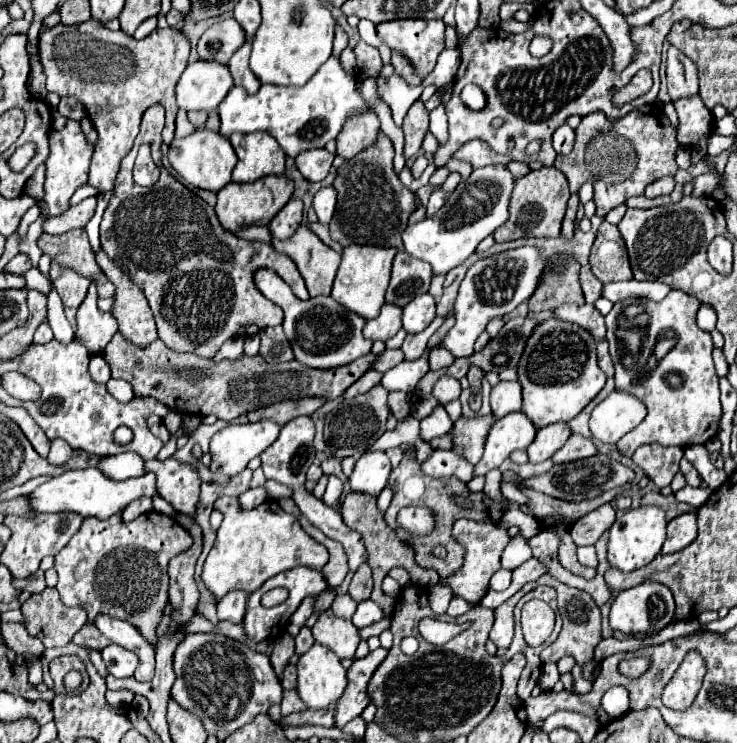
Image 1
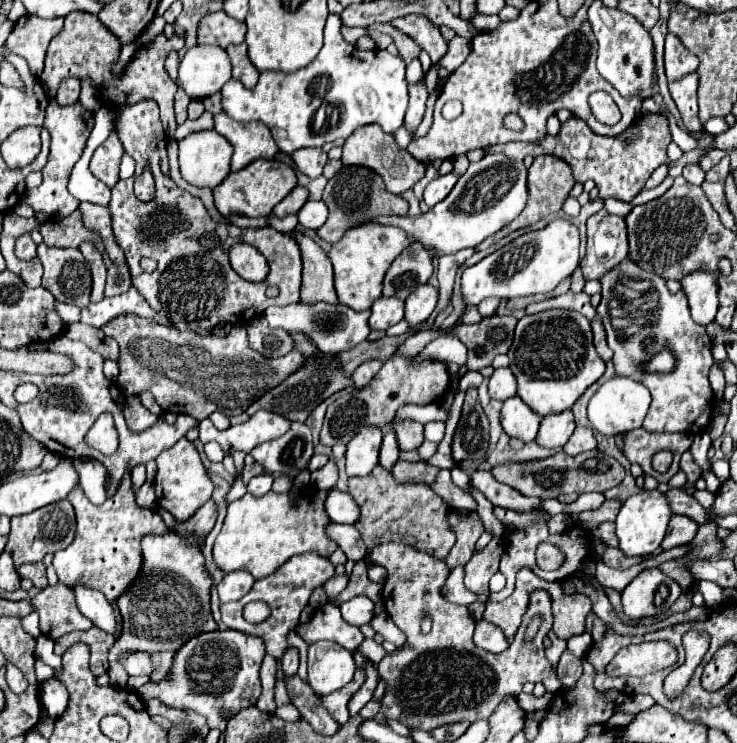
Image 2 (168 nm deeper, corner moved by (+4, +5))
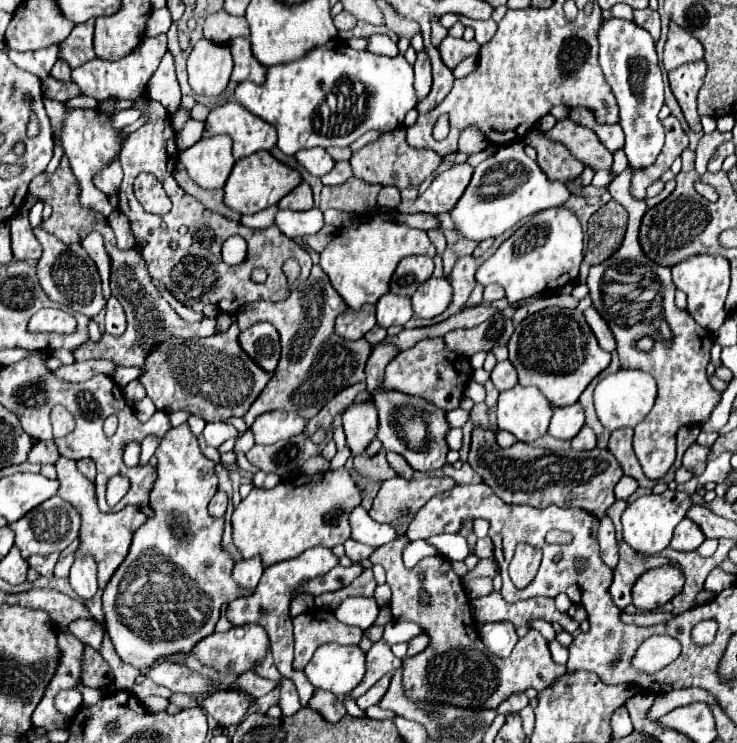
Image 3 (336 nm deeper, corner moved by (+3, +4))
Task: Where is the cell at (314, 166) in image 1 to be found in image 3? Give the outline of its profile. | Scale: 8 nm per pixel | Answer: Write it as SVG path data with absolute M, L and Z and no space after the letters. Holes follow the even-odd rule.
M321 147L303 149L303 151L299 151L295 157L297 157L297 161L299 161L309 173L313 173L313 175L317 175L317 177L323 177L323 175L329 173L329 171L333 169L333 165L335 165L333 157L331 157L325 149L321 149Z

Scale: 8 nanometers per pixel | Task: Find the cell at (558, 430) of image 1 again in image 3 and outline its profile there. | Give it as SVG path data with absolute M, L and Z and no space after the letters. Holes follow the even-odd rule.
M573 403L565 407L555 407L547 433L557 439L573 439L583 425L585 425L585 411L581 403Z

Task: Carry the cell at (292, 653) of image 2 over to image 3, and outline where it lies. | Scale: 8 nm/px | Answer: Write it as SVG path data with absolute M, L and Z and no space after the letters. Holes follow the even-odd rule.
M283 679L283 683L281 683L279 707L281 707L285 717L289 717L289 715L293 715L293 713L297 713L301 709L299 699L297 699L297 689L293 687L293 683L289 683L289 679Z

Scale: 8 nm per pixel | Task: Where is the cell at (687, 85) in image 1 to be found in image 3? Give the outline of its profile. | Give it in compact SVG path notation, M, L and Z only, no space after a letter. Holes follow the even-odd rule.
M669 23L669 37L665 43L663 65L667 71L673 71L681 63L691 63L703 59L703 45L677 23Z

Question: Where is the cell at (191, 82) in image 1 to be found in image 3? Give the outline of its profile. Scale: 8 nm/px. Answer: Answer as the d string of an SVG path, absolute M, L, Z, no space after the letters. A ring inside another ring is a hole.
M199 39L187 59L189 85L197 95L219 97L229 83L233 59L227 45Z

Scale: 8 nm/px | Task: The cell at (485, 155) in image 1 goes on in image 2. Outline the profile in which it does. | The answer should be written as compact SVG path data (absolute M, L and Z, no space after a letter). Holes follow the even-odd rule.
M642 114L638 116L624 134L618 134L614 138L610 136L600 136L594 134L588 124L580 118L570 118L568 122L562 124L558 136L546 136L544 142L536 144L526 144L526 142L508 142L508 144L498 144L492 146L492 152L504 152L508 158L524 160L528 154L544 156L552 154L562 158L574 174L576 182L586 182L592 178L598 188L598 198L608 200L616 198L622 202L630 202L642 188L644 182L650 178L650 174L664 162L668 162L666 156L666 146L672 142L670 130L668 130L668 120L662 114Z

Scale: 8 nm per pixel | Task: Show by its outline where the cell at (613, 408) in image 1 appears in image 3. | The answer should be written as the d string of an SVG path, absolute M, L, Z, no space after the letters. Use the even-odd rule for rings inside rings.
M619 369L613 375L607 375L595 387L595 409L597 417L609 431L621 427L635 427L639 425L645 415L651 411L657 397L657 383L655 379L641 369Z

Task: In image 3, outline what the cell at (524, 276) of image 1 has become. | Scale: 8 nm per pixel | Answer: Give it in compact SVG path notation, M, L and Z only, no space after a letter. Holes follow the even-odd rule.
M551 207L531 215L499 249L479 267L477 283L497 283L505 289L509 303L539 295L573 283L583 261L583 231L577 215L569 207Z

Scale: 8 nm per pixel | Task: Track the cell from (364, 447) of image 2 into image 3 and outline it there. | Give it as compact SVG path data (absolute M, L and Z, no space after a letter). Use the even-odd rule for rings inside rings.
M373 401L353 403L343 413L343 429L353 455L365 451L367 443L377 435L377 409Z

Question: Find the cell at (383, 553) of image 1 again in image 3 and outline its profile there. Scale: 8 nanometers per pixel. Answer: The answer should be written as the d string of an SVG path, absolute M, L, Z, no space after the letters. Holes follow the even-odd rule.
M381 449L377 455L369 457L365 453L361 455L355 455L355 469L365 475L365 477L371 477L371 479L379 479L379 481L387 481L387 479L393 479L397 477L397 473L389 467L387 459L385 459L385 449Z

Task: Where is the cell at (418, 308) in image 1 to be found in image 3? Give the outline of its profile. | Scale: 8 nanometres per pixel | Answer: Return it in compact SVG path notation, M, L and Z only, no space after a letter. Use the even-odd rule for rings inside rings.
M429 277L427 283L421 283L421 287L411 297L415 315L423 319L441 315L449 307L451 299L453 299L453 287L445 277L441 279Z

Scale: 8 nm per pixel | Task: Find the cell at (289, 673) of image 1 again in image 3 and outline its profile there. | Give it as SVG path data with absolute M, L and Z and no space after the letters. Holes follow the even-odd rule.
M317 689L317 693L313 695L313 699L309 701L309 707L319 711L331 723L337 723L347 713L343 711L343 703L335 695L331 695L329 691L321 691L321 689Z

